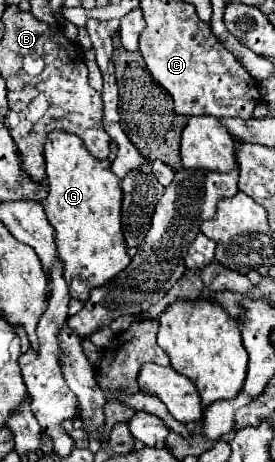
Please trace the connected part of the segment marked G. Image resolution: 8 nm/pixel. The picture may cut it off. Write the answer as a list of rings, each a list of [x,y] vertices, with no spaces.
[[[53,130],[47,136],[45,164],[49,182],[45,214],[49,214],[57,234],[57,254],[65,262],[69,292],[81,300],[81,296],[87,298],[93,288],[109,282],[131,262],[121,230],[121,180],[111,172],[109,160],[97,160],[87,152],[79,136],[63,130]]]

